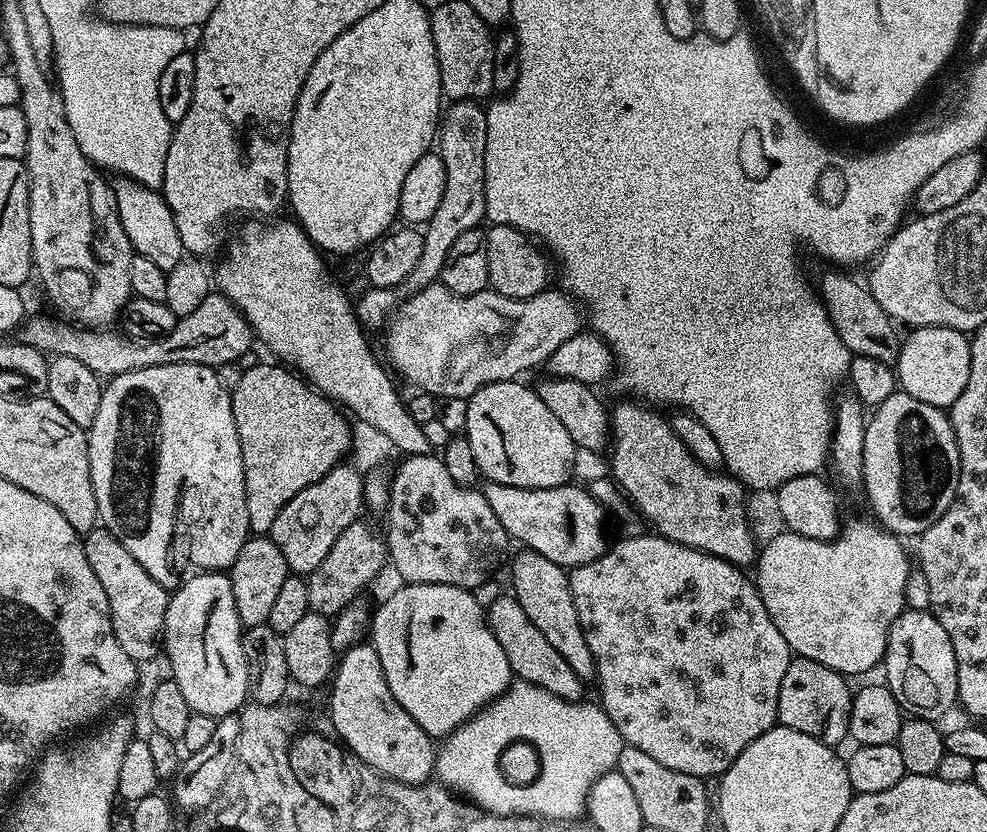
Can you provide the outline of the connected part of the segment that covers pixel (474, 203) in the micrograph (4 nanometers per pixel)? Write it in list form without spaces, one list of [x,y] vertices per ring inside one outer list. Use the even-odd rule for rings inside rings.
[[[457,100],[447,105],[438,129],[438,151],[442,158],[442,166],[446,166],[446,194],[442,194],[438,210],[434,210],[428,223],[423,225],[424,241],[418,266],[414,266],[414,270],[410,270],[410,274],[396,287],[365,287],[360,301],[355,301],[356,316],[365,329],[383,329],[391,320],[393,312],[400,307],[400,303],[418,290],[437,283],[442,266],[446,262],[446,254],[450,254],[450,246],[454,246],[454,241],[461,234],[466,234],[466,230],[474,230],[485,223],[486,111],[480,107],[475,100]]]

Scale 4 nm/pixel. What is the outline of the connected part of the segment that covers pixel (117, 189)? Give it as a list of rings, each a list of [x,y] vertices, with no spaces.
[[[127,178],[113,179],[111,186],[112,193],[116,195],[120,221],[130,238],[133,253],[150,258],[150,262],[154,262],[163,272],[174,270],[186,253],[182,238],[178,238],[178,226],[174,226],[174,214],[170,206],[166,206],[163,195],[157,189],[147,188]]]

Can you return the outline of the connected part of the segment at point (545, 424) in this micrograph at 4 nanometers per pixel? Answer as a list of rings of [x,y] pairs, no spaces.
[[[519,379],[503,380],[482,386],[475,394],[468,397],[466,424],[463,431],[474,452],[479,471],[494,484],[518,486],[519,488],[553,488],[569,483],[573,479],[572,463],[576,460],[576,443],[566,434],[566,426],[550,414],[546,402],[538,398],[535,387],[520,384]]]

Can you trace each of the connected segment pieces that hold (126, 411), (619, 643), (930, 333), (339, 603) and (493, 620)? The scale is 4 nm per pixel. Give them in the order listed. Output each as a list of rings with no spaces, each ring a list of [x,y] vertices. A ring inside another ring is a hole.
[[[167,364],[166,366],[150,366],[146,370],[134,370],[121,376],[111,377],[103,385],[98,402],[98,414],[94,414],[94,422],[87,429],[88,457],[90,458],[90,478],[94,498],[98,502],[99,523],[107,528],[126,550],[130,550],[142,570],[154,578],[163,588],[175,590],[179,588],[189,574],[199,572],[221,572],[231,569],[234,558],[238,558],[238,550],[250,535],[250,518],[246,514],[246,486],[244,485],[244,467],[242,466],[242,450],[238,442],[238,430],[234,426],[231,391],[220,381],[221,373],[215,368],[207,368],[201,364]]]
[[[645,534],[638,538],[630,538],[629,540],[620,540],[616,545],[609,547],[594,562],[586,562],[580,564],[577,568],[568,572],[568,581],[570,582],[570,590],[574,598],[574,606],[576,613],[580,619],[580,625],[584,631],[586,638],[586,646],[590,646],[590,654],[594,654],[594,662],[596,663],[595,683],[600,684],[600,697],[598,703],[603,708],[604,713],[610,718],[610,722],[614,722],[614,726],[618,730],[618,734],[623,738],[625,745],[629,748],[637,748],[643,750],[645,754],[650,754],[650,758],[654,758],[654,762],[662,762],[662,766],[670,766],[670,770],[678,770],[682,774],[690,774],[701,778],[719,778],[729,766],[736,761],[738,754],[742,754],[742,750],[746,750],[746,746],[750,746],[750,742],[754,742],[754,738],[758,738],[762,734],[766,734],[770,729],[777,727],[778,721],[778,690],[782,690],[782,678],[786,675],[786,666],[790,666],[790,662],[794,659],[792,647],[786,642],[786,638],[782,638],[782,630],[778,630],[778,626],[774,626],[774,622],[770,618],[770,614],[764,605],[765,597],[760,596],[760,592],[743,576],[741,569],[737,565],[731,564],[729,560],[723,560],[717,556],[711,556],[705,552],[700,552],[696,548],[687,548],[681,544],[675,544],[673,540],[668,540],[664,536],[655,534]],[[700,610],[708,610],[708,614],[712,614],[716,618],[716,614],[724,614],[724,618],[728,618],[728,622],[734,622],[738,628],[738,636],[740,636],[740,662],[732,662],[730,670],[730,684],[722,686],[722,688],[710,688],[704,684],[676,684],[674,678],[666,676],[662,670],[662,644],[660,644],[660,618],[664,616],[676,616],[682,620],[694,614],[704,614]]]
[[[934,326],[933,328],[912,328],[909,336],[903,337],[900,345],[900,356],[896,359],[895,369],[899,387],[910,398],[918,398],[918,402],[930,402],[930,406],[938,406],[945,410],[952,407],[952,403],[966,390],[966,378],[970,378],[970,350],[969,337],[965,333],[953,328]]]
[[[357,518],[342,534],[338,534],[338,542],[330,546],[330,554],[322,558],[318,570],[309,572],[306,579],[310,590],[311,611],[334,618],[347,604],[353,603],[360,591],[367,589],[372,580],[389,563],[388,546],[383,535],[380,536],[364,521]]]
[[[507,595],[500,596],[492,605],[487,605],[486,619],[492,627],[494,638],[498,638],[498,644],[502,646],[502,650],[506,650],[506,658],[513,673],[519,679],[542,686],[542,690],[550,690],[550,694],[558,698],[579,701],[586,688],[585,681],[580,680],[566,658],[562,658],[562,654],[558,654],[558,650],[554,650],[554,646],[546,642],[546,634],[542,634],[542,630],[538,630],[538,626],[534,626],[534,622],[526,618],[526,610],[522,610],[515,595]]]

